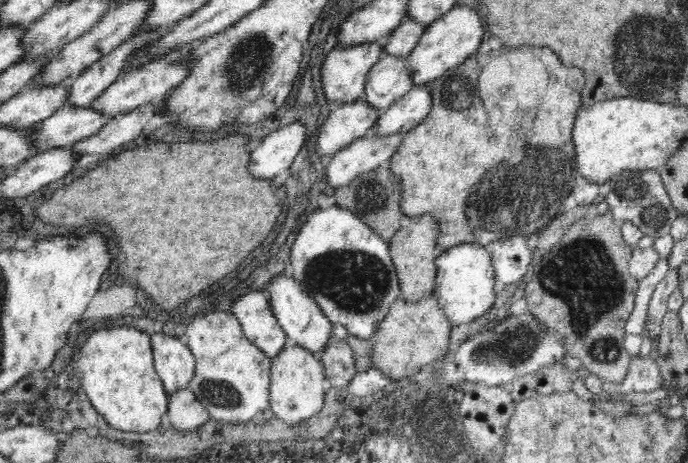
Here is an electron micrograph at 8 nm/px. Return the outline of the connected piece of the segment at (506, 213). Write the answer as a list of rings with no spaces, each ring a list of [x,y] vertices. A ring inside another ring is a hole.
[[[520,48],[520,52],[508,52],[508,54],[498,54],[492,62],[492,53],[486,53],[484,56],[474,55],[467,58],[462,65],[452,68],[442,74],[442,77],[434,78],[430,82],[431,95],[433,96],[433,107],[428,113],[428,116],[418,124],[411,128],[406,134],[404,134],[404,140],[398,147],[398,150],[391,156],[388,166],[391,170],[401,178],[402,198],[401,209],[402,212],[408,217],[418,217],[422,214],[431,214],[440,222],[440,233],[437,238],[437,244],[443,251],[445,249],[452,248],[458,244],[466,242],[476,242],[482,246],[489,246],[494,240],[500,240],[500,238],[510,238],[516,235],[527,237],[530,234],[530,230],[536,230],[536,226],[544,226],[548,224],[556,214],[558,214],[558,208],[560,214],[572,209],[579,203],[574,197],[570,195],[573,190],[575,178],[579,175],[577,167],[575,166],[575,146],[573,143],[573,126],[577,117],[578,109],[584,104],[581,102],[583,97],[582,89],[585,86],[585,80],[588,76],[588,71],[582,72],[578,68],[570,68],[568,66],[562,66],[562,60],[558,58],[558,54],[554,54],[554,50],[548,50],[548,48]]]

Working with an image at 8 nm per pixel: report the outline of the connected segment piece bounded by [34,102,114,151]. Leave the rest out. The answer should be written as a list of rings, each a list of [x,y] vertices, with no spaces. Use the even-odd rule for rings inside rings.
[[[67,102],[56,114],[49,116],[45,121],[35,123],[35,140],[39,150],[47,151],[56,146],[73,146],[75,142],[96,134],[112,117],[96,110],[93,106],[76,106]]]

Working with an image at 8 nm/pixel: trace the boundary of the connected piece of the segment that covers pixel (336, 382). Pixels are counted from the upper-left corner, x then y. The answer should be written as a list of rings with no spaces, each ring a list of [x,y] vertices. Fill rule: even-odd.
[[[331,338],[321,354],[325,377],[331,388],[344,388],[351,383],[353,376],[360,373],[354,360],[354,351],[347,339]]]

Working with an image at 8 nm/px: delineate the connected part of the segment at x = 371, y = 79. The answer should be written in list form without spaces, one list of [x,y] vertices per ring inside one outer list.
[[[386,53],[368,72],[363,98],[367,99],[374,108],[383,110],[390,108],[413,86],[407,57]]]

